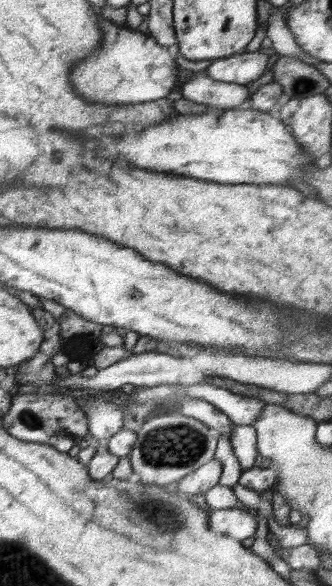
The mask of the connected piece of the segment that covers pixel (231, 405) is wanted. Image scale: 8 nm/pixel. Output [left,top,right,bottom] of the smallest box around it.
[183,381,266,425]

